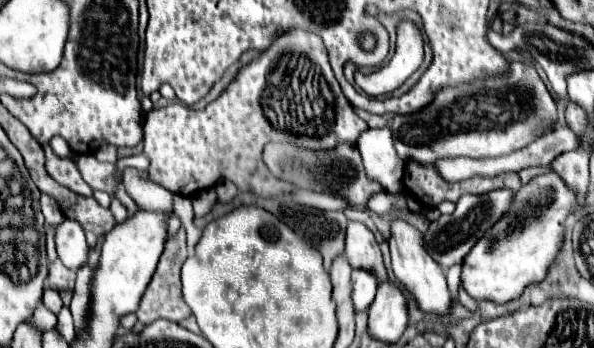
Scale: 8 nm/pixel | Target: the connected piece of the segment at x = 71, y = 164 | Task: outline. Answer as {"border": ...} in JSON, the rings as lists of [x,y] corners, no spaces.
{"border":[[[49,144],[43,146],[43,152],[45,152],[45,168],[47,172],[51,174],[51,178],[55,182],[59,182],[61,186],[73,190],[75,194],[81,194],[81,196],[91,196],[91,188],[87,186],[87,182],[81,178],[77,166],[75,166],[75,160],[73,158],[61,158],[57,156]]]}

